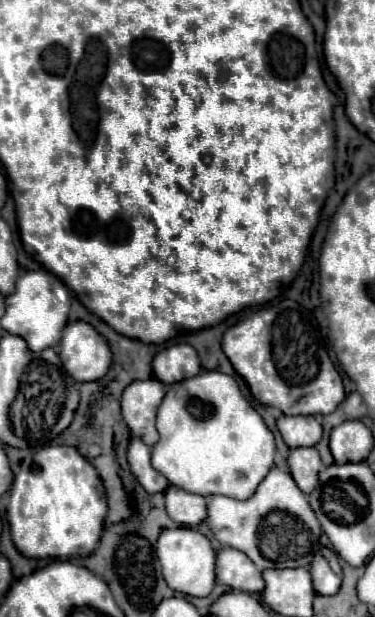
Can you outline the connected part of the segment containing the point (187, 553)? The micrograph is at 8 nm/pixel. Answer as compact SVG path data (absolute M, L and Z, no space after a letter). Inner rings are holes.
M174 528L174 530L162 530L158 544L156 544L156 556L162 564L162 574L166 584L182 594L188 596L208 596L214 586L214 550L210 546L210 540L192 530L192 528Z

